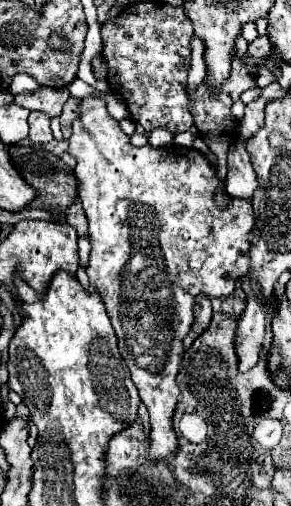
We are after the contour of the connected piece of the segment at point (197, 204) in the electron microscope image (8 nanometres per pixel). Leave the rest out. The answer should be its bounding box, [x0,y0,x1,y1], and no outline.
[69,96,255,462]

